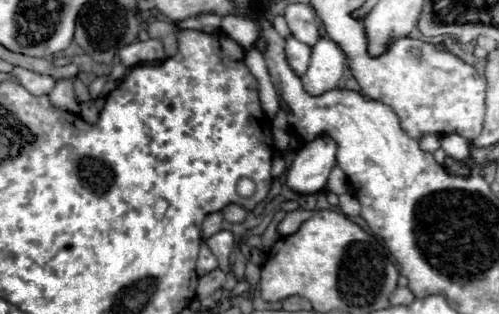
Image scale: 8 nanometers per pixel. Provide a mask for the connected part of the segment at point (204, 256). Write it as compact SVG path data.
M203 244L203 246L201 246L201 252L199 252L199 260L197 260L197 274L203 276L203 274L207 274L207 272L211 272L211 270L215 270L215 268L217 268L217 258L215 258L213 252Z

